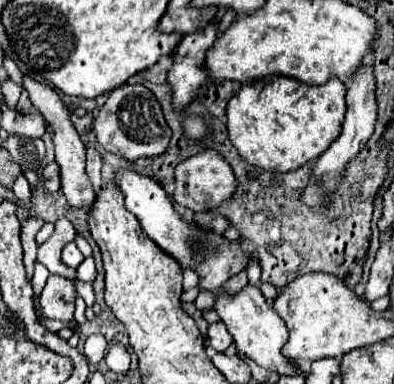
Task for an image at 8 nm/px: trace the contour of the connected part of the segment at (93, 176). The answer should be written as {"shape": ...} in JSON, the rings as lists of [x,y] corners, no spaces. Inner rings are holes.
{"shape":[[[87,147],[87,175],[89,175],[91,183],[93,183],[95,193],[99,193],[101,187],[103,187],[103,181],[101,181],[101,165],[103,165],[103,161],[101,161],[101,155],[97,153],[97,149]]]}

